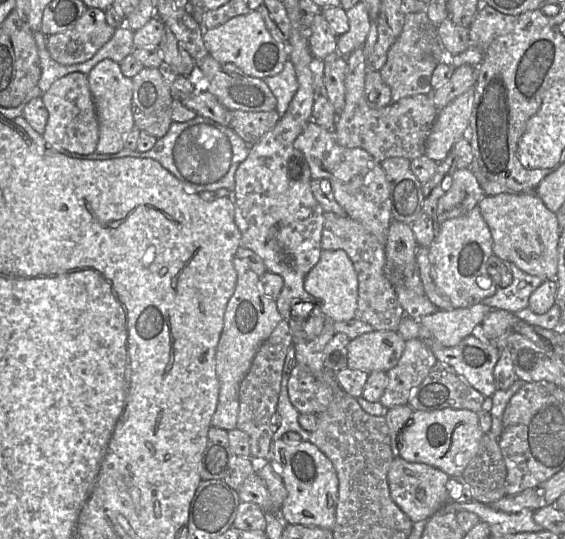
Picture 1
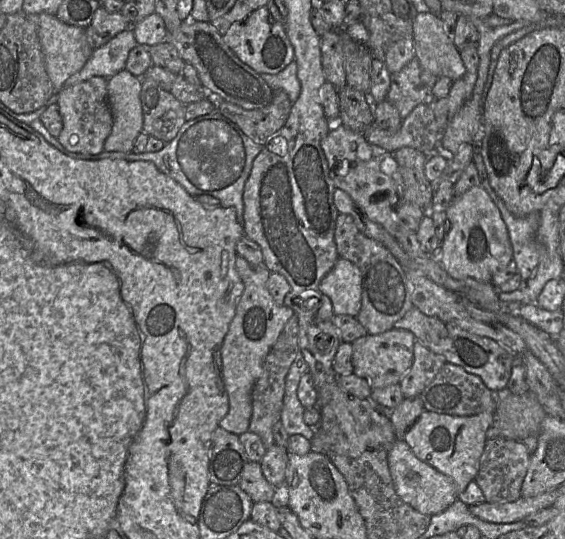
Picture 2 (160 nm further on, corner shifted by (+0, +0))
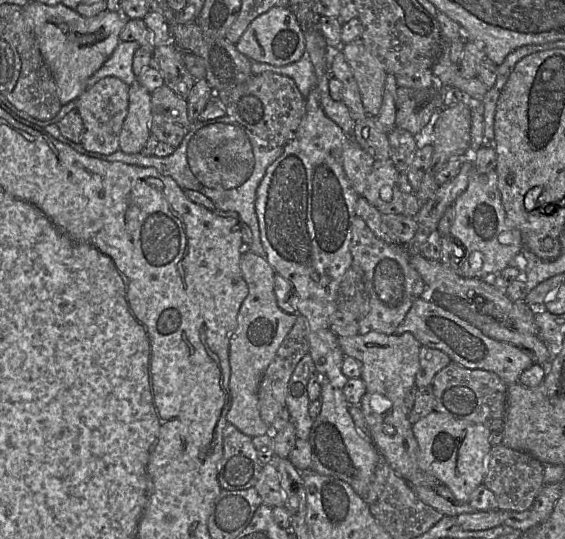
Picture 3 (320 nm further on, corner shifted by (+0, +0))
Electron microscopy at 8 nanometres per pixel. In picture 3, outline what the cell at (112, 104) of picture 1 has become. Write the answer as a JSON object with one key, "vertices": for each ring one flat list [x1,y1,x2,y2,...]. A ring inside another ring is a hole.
{"vertices":[[138,81,129,86,128,113,119,136,119,148,126,154,142,151,151,134,151,93]]}

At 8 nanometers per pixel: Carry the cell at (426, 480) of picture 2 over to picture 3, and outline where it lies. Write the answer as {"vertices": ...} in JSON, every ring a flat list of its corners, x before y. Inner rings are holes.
{"vertices":[[370,332,338,338,340,348,345,356,353,357,362,364,361,379,366,386,366,392,361,400,361,410,369,427,371,441,391,467,411,486,436,487,440,481,432,474,423,471,419,466,419,445,413,434,413,424,405,413,404,398,410,390,416,389,415,376,419,370,419,354,421,344,411,333,383,334]]}

